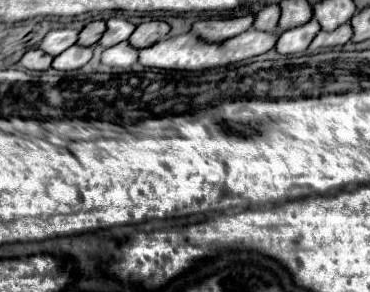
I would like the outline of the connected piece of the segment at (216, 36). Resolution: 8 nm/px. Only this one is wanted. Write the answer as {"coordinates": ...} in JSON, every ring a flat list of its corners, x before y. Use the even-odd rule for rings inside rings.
{"coordinates":[[254,16,222,18,222,20,198,20,192,24,192,34,204,42,224,42,232,36,246,32,254,22]]}

